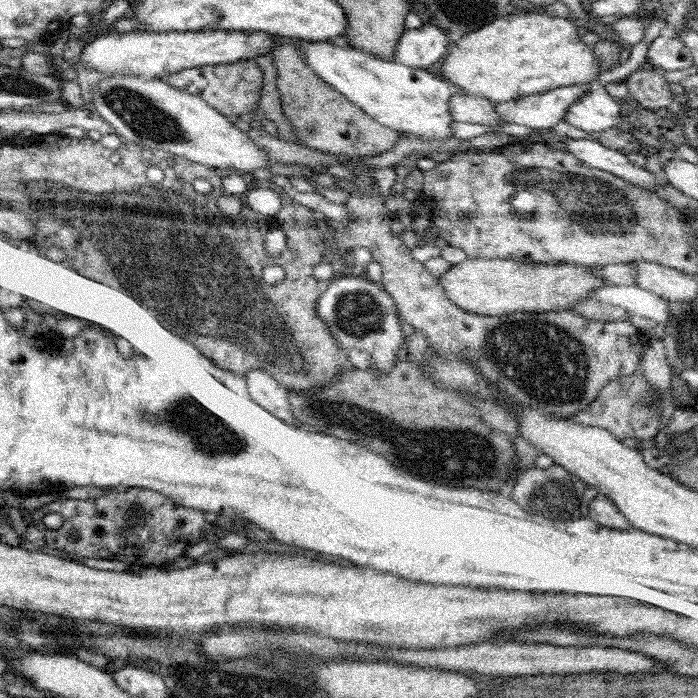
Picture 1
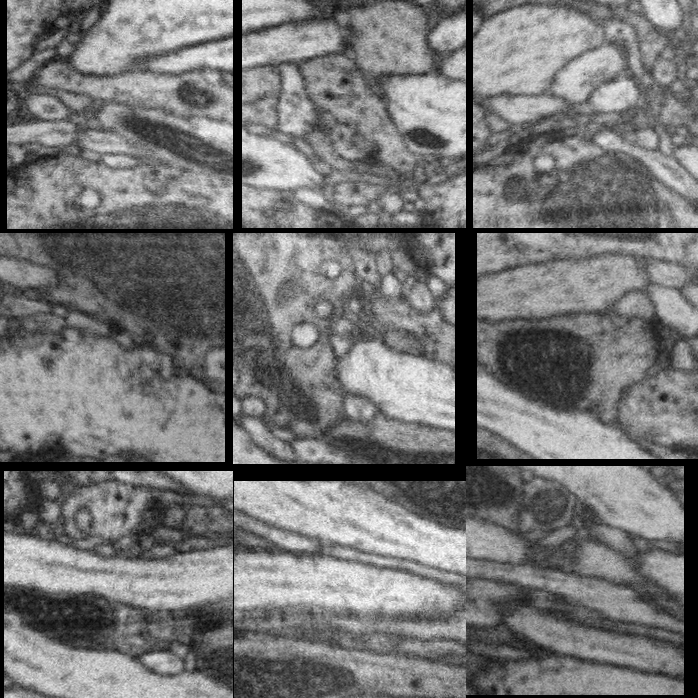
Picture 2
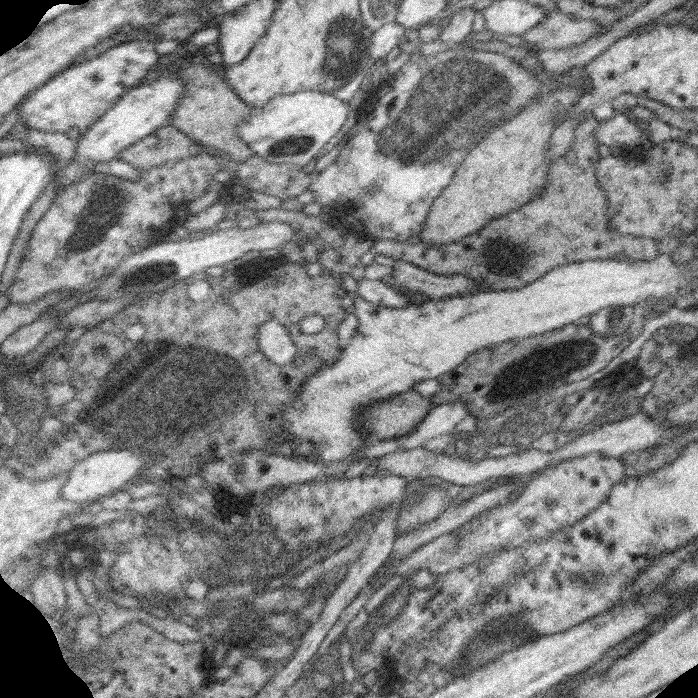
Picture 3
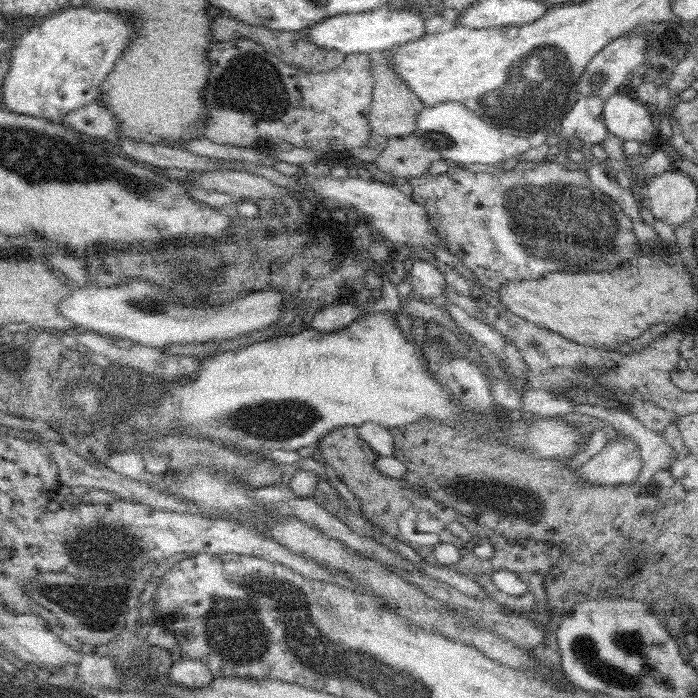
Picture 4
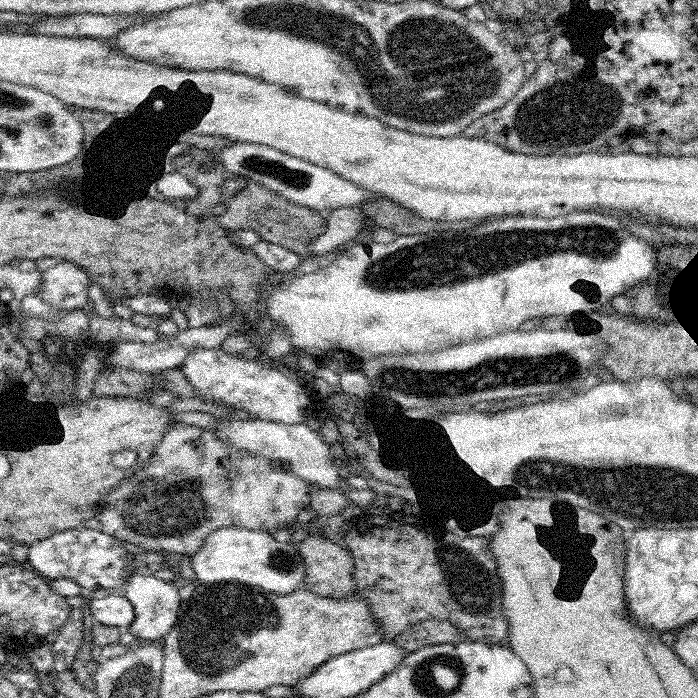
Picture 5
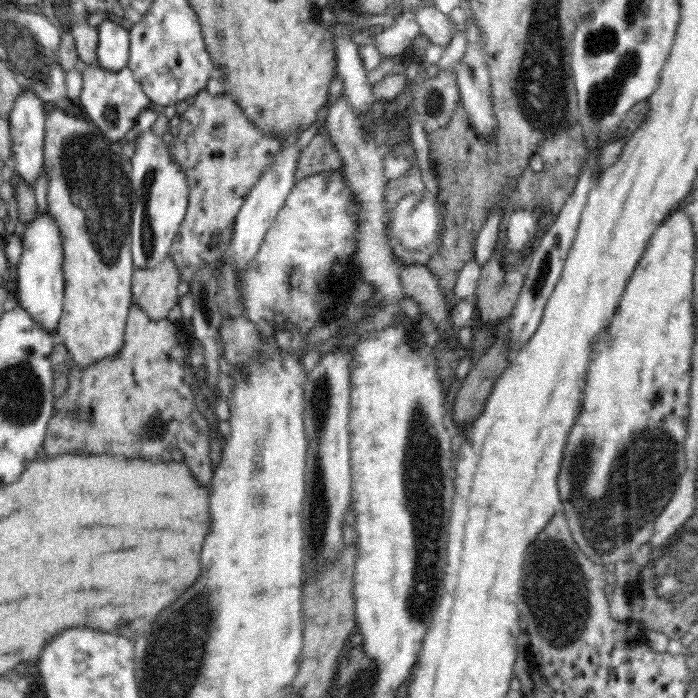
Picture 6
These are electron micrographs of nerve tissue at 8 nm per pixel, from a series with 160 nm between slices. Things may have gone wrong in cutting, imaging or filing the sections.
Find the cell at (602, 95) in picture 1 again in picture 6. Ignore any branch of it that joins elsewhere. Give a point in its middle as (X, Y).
(113, 52)

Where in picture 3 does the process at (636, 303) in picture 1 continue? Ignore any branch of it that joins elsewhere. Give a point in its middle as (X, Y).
(619, 130)

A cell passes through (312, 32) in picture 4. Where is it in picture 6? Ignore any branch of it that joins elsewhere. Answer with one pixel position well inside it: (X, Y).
(40, 278)

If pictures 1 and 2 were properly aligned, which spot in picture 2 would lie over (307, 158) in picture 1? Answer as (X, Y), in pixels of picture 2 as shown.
(323, 163)

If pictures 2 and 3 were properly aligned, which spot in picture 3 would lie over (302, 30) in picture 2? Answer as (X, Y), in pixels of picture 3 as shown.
(102, 134)

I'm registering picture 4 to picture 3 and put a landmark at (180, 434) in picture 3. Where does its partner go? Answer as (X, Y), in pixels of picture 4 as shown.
(167, 317)

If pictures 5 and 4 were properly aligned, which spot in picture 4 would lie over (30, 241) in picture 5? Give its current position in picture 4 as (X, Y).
(655, 501)

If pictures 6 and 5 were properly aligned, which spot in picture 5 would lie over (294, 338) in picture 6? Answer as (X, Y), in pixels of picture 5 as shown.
(332, 395)

